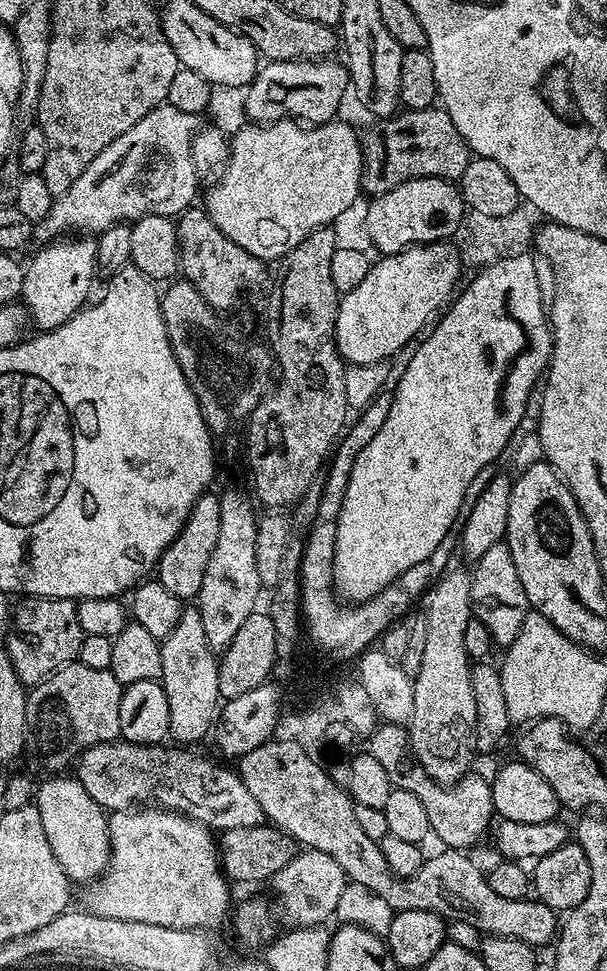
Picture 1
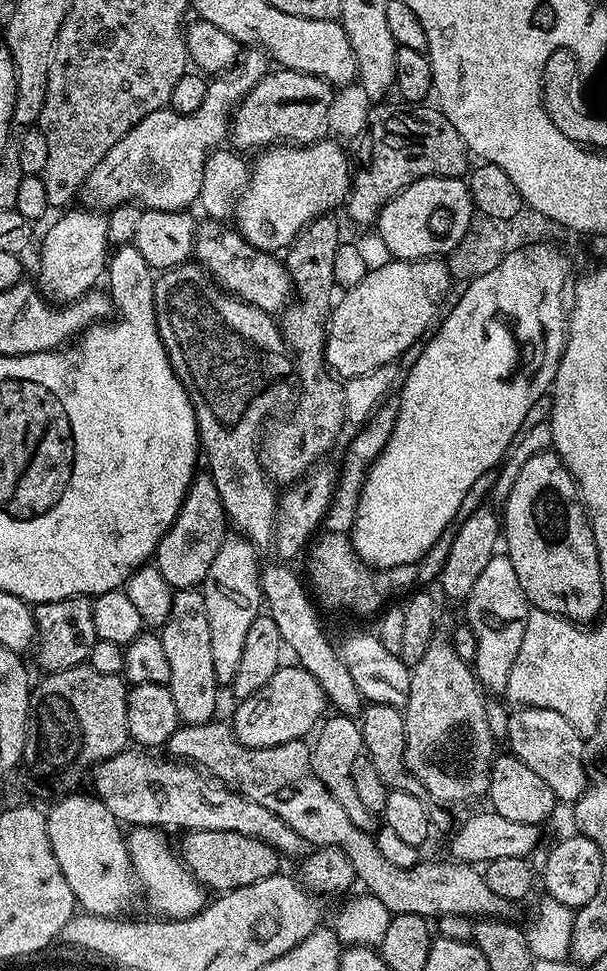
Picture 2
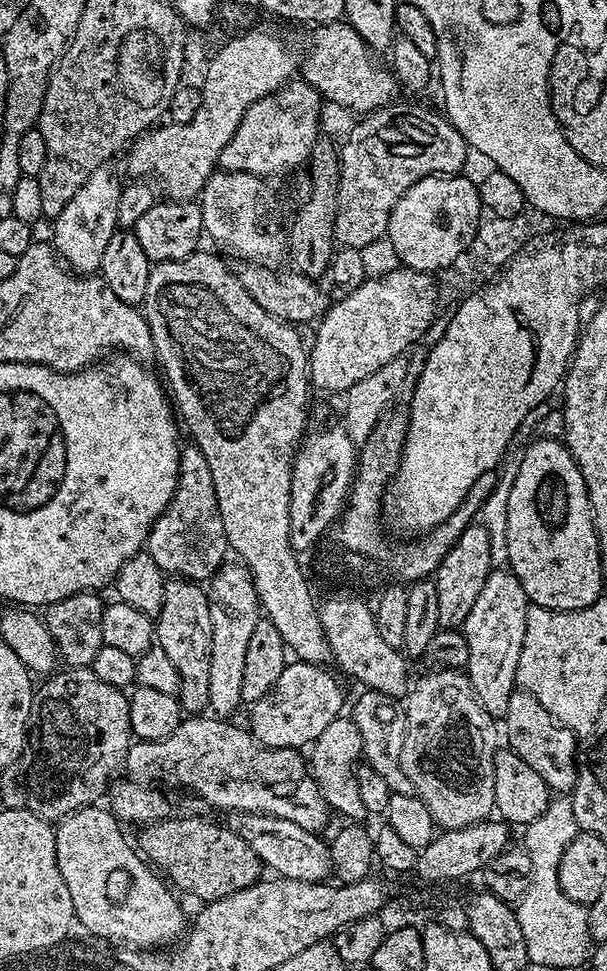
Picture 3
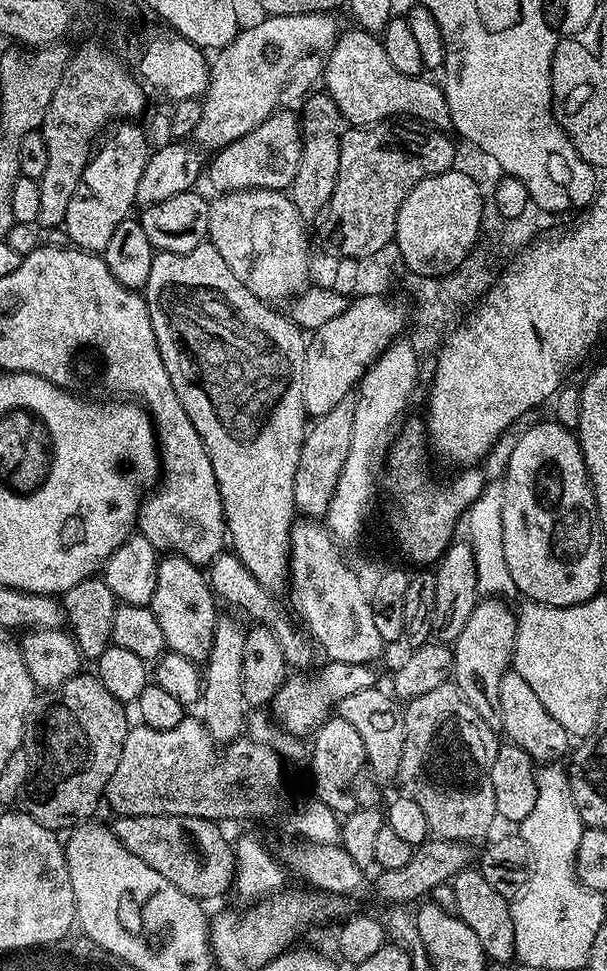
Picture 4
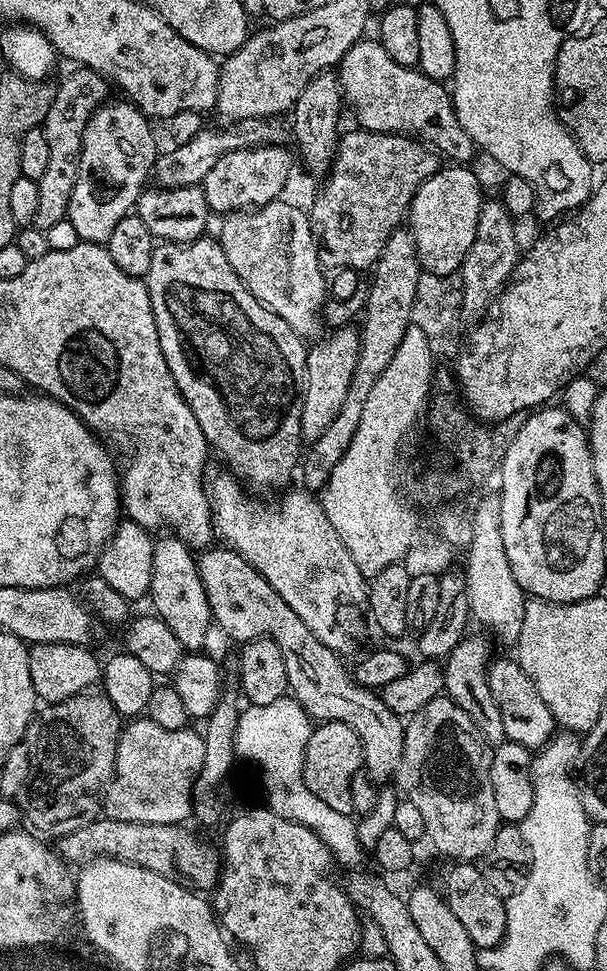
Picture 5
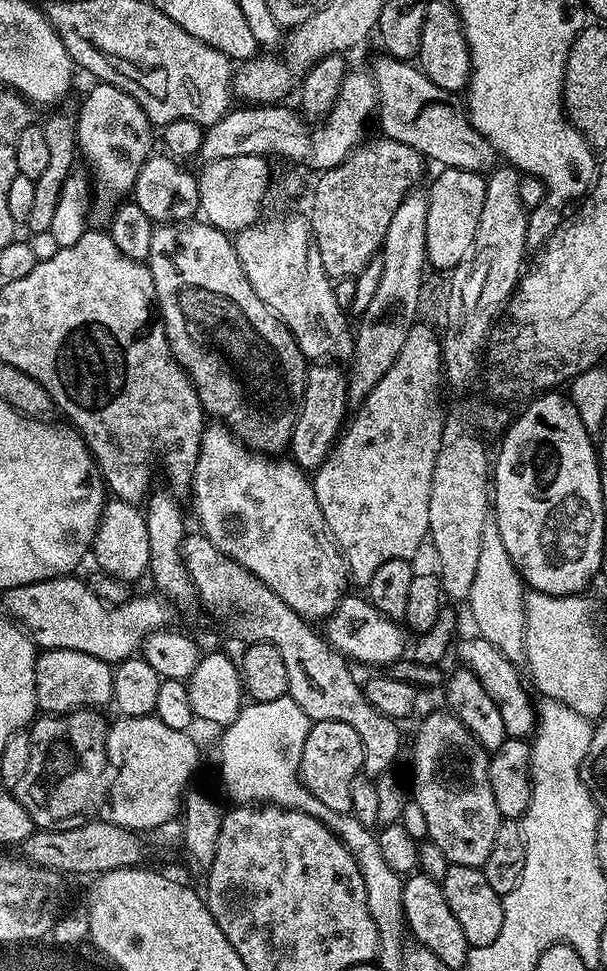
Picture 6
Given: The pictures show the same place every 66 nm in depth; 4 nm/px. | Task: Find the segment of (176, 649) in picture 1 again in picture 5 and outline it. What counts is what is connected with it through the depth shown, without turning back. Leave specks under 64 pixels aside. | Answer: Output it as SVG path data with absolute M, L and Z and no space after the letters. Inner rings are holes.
M164 534L152 545L152 586L150 589L151 611L159 616L174 638L178 638L181 649L200 650L208 640L208 631L213 631L214 621L202 578L198 574L197 557L193 549L187 548L174 535Z

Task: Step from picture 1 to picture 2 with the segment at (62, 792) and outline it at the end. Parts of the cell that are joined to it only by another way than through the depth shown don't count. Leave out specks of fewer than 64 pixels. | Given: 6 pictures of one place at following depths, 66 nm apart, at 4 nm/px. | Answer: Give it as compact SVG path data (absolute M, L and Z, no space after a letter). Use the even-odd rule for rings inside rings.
M77 790L61 795L57 799L60 801L52 809L47 809L50 846L54 850L54 858L58 858L58 866L62 866L62 874L66 874L66 882L70 882L70 890L74 890L77 905L90 916L120 918L132 904L132 888L134 889L126 836L120 821L114 818L114 814L110 814L110 810L106 810L102 801L96 799L95 795L83 796L82 793L83 791Z

